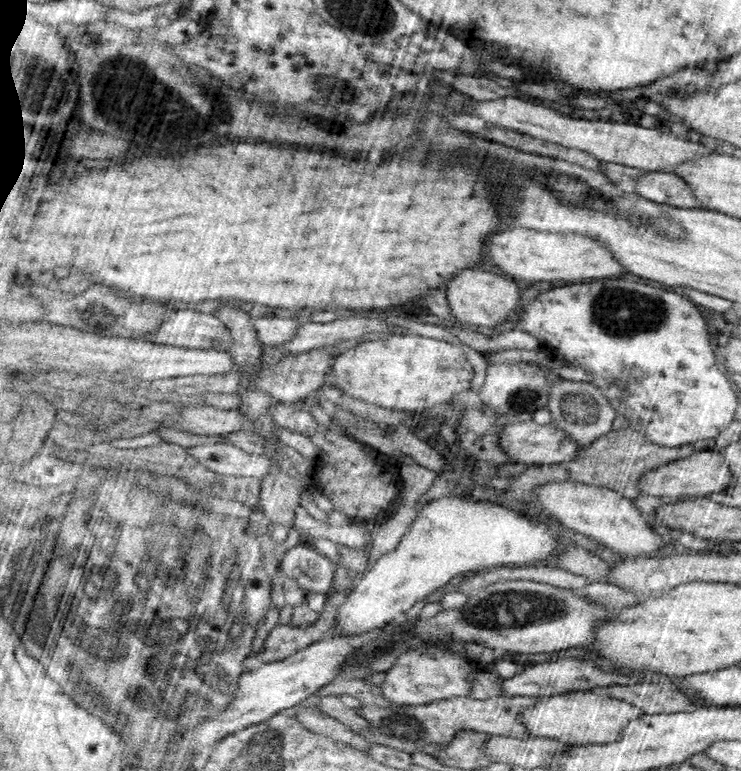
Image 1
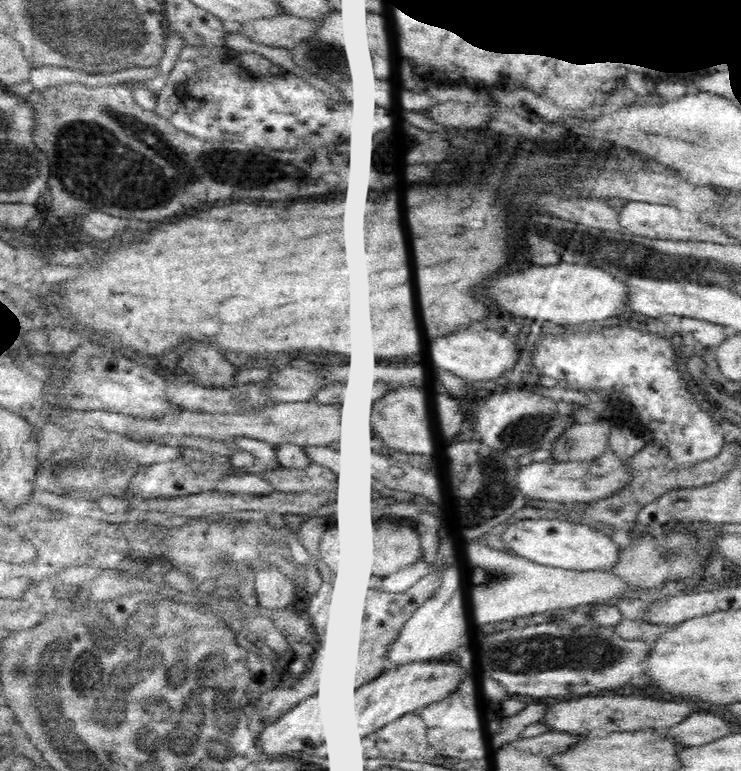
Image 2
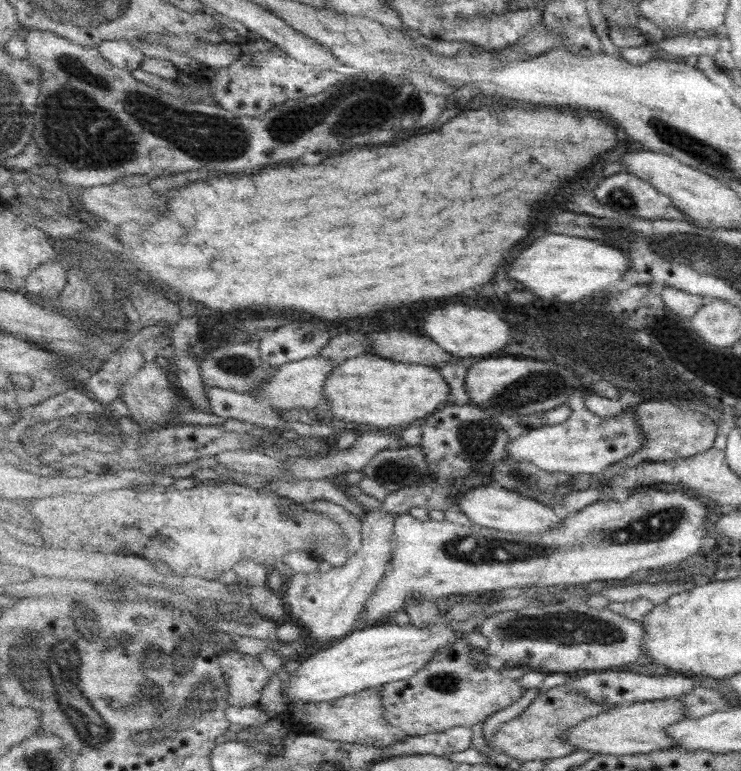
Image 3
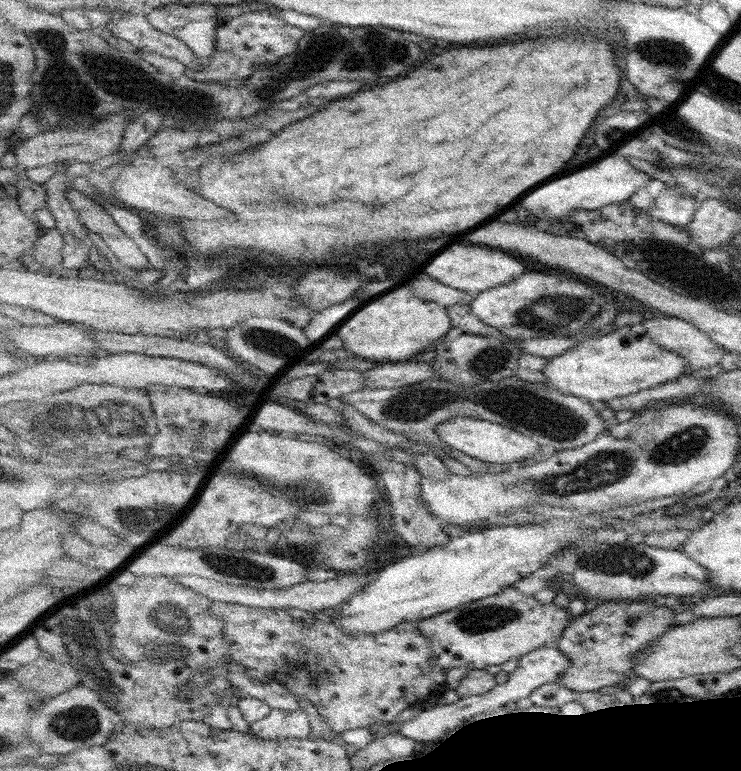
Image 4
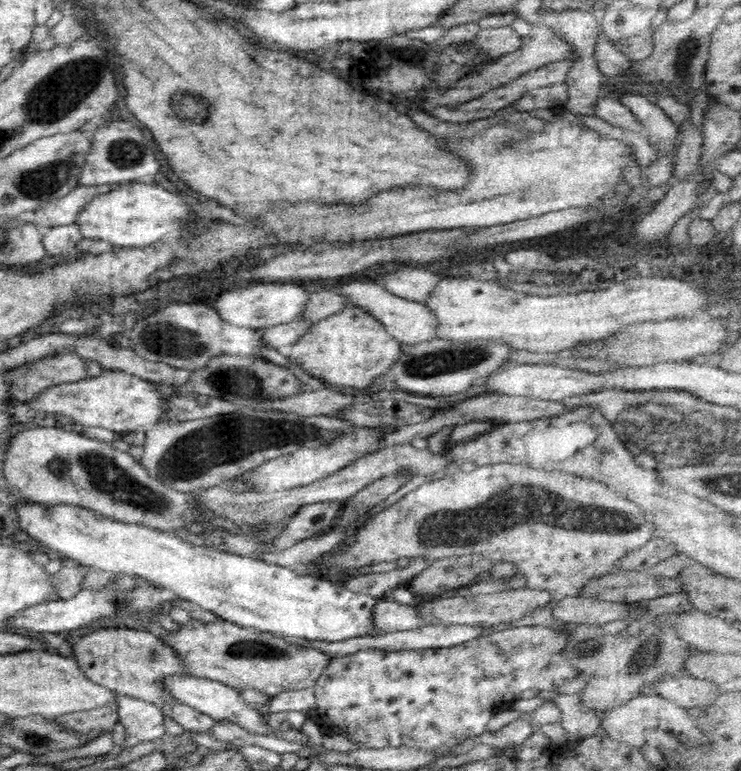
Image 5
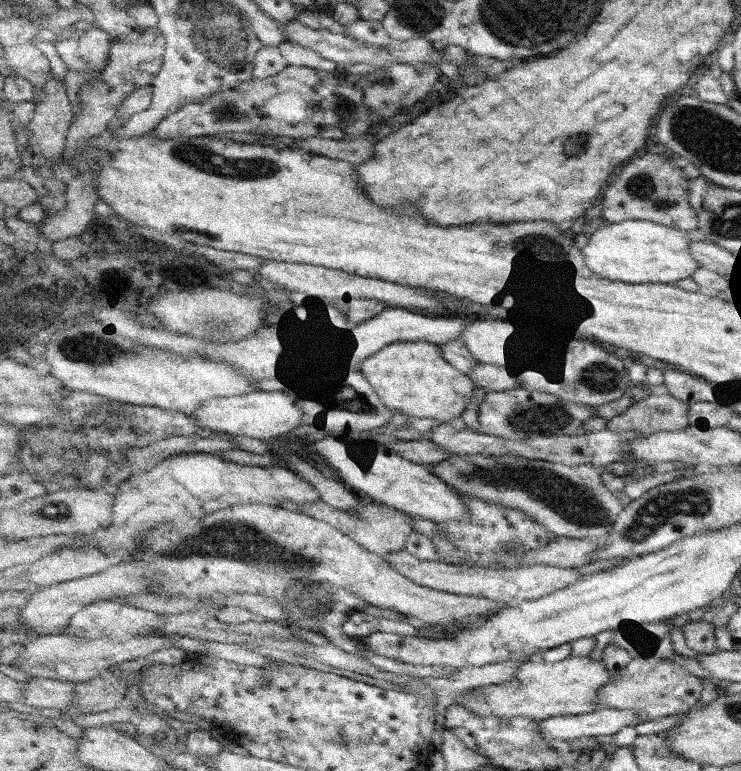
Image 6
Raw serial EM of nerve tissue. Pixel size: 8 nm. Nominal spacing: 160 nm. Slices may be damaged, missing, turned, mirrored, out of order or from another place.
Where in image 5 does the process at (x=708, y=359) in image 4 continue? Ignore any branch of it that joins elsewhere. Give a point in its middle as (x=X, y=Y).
(x=26, y=383)

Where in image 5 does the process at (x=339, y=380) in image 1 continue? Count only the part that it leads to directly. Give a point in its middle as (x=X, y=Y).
(x=349, y=349)

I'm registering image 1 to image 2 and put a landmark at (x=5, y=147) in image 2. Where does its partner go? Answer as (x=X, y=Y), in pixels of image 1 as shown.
(x=44, y=72)

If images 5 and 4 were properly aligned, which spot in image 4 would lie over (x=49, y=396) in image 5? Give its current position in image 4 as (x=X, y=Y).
(x=706, y=360)

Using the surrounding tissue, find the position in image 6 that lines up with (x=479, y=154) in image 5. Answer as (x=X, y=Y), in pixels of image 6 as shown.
(x=282, y=184)

